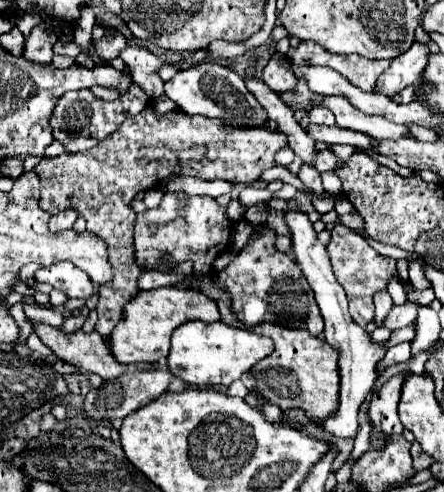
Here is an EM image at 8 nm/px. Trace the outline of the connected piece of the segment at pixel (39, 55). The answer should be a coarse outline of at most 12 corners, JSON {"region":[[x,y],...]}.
{"region":[[37,25],[26,39],[23,57],[51,63],[57,37]]}

